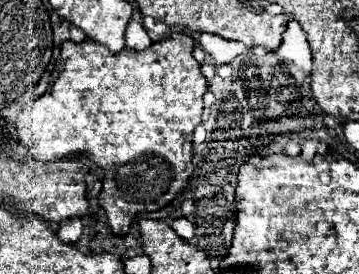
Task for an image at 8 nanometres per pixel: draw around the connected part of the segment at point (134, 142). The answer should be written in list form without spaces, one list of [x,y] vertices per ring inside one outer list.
[[[170,33],[144,51],[124,47],[120,53],[110,53],[110,49],[90,39],[82,43],[64,41],[60,49],[62,53],[50,75],[50,87],[18,115],[18,137],[38,161],[86,155],[102,167],[104,187],[100,191],[100,207],[106,211],[112,231],[124,235],[136,213],[158,211],[168,205],[184,191],[194,171],[192,131],[198,125],[198,113],[204,109],[202,97],[208,89],[200,63],[192,57],[194,39],[184,33]]]

